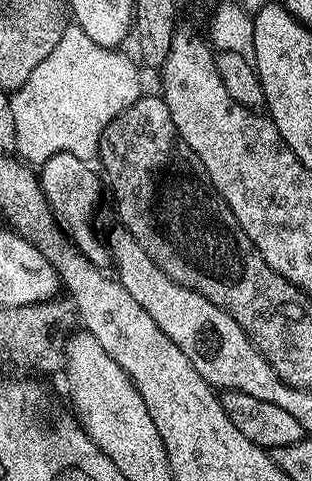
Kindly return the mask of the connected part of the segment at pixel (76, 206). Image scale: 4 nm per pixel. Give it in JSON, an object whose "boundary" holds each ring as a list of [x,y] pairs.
{"boundary":[[[67,153],[52,155],[52,159],[42,162],[38,182],[42,185],[50,210],[53,211],[54,218],[58,220],[59,227],[97,269],[105,270],[106,265],[111,262],[111,256],[103,238],[98,238],[98,233],[94,230],[94,204],[97,203],[102,189],[104,193],[104,181],[98,173],[94,174],[90,167],[76,155]]]}

